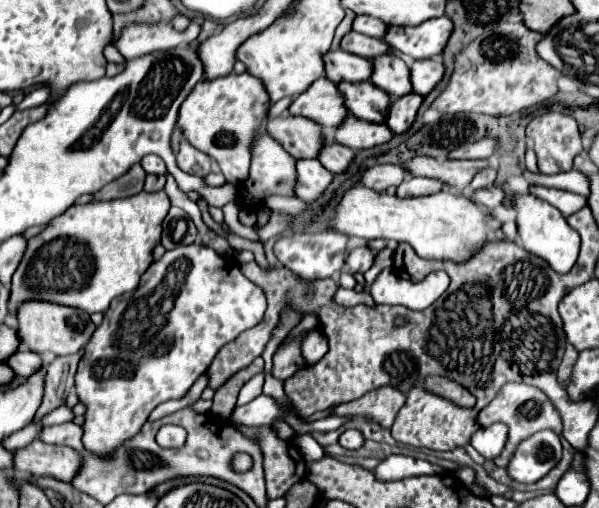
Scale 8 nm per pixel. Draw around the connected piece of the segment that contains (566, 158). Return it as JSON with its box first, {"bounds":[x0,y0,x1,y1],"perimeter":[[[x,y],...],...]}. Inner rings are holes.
{"bounds":[526,112,582,174],"perimeter":[[[560,112],[536,116],[528,124],[526,136],[532,140],[542,174],[572,170],[574,158],[582,152],[576,120]]]}

